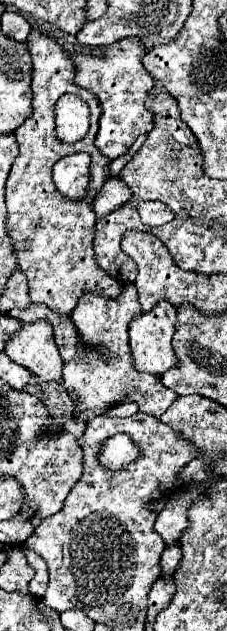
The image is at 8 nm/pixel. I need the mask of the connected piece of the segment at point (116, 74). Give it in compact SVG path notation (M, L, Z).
M123 38L115 44L109 44L103 48L101 54L77 54L67 52L69 58L75 64L75 84L95 94L101 102L101 118L99 118L99 132L95 138L95 146L107 156L117 158L119 154L125 154L135 142L139 134L147 134L153 128L153 112L147 110L145 100L155 84L153 76L143 66L143 56L147 54L147 48L139 38Z

